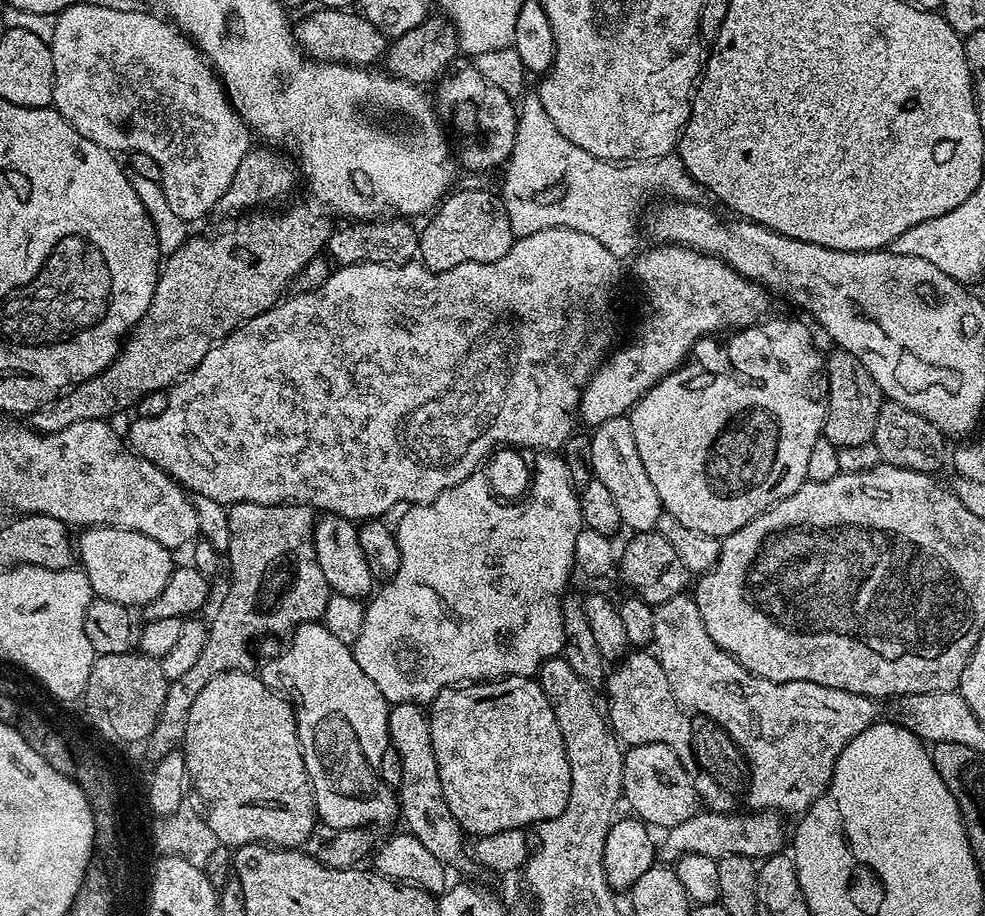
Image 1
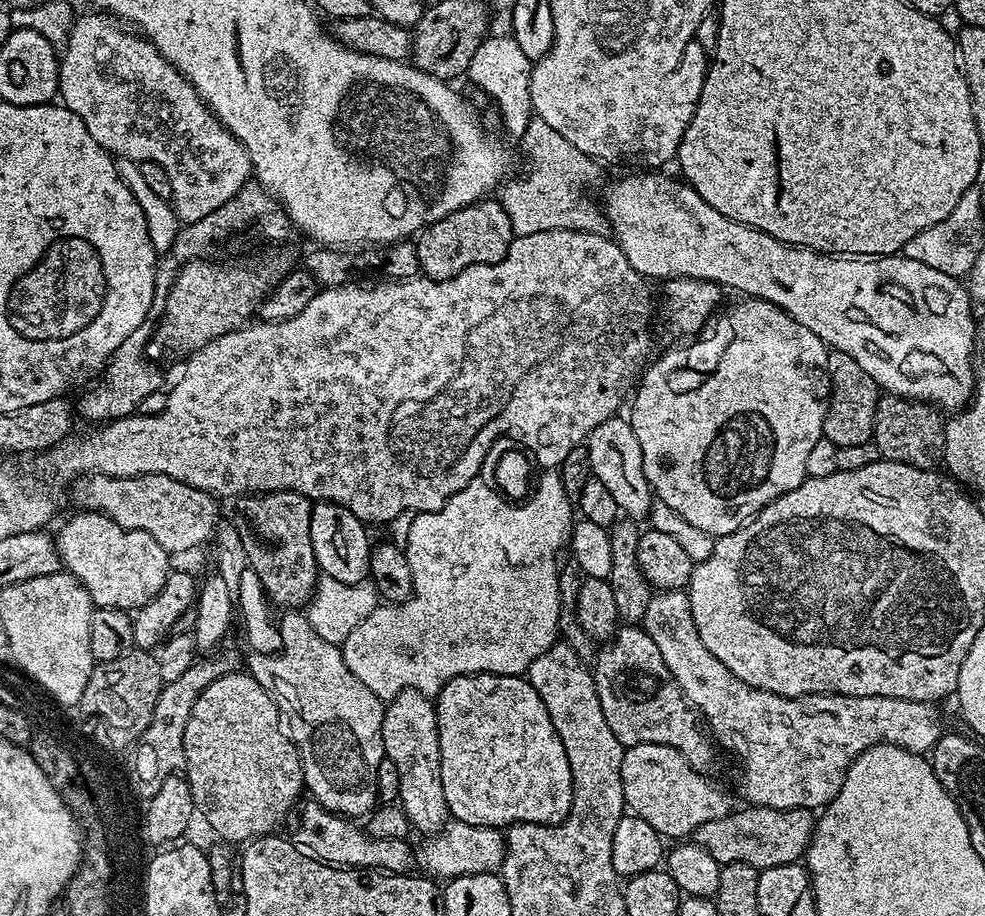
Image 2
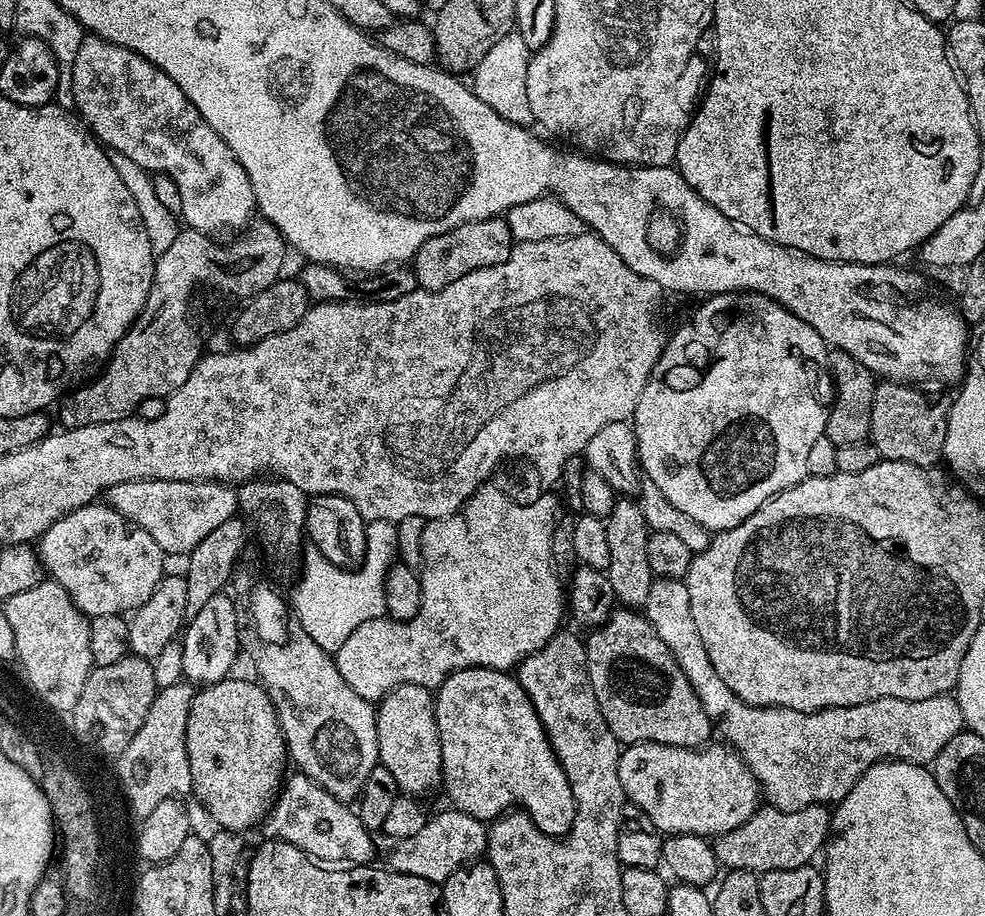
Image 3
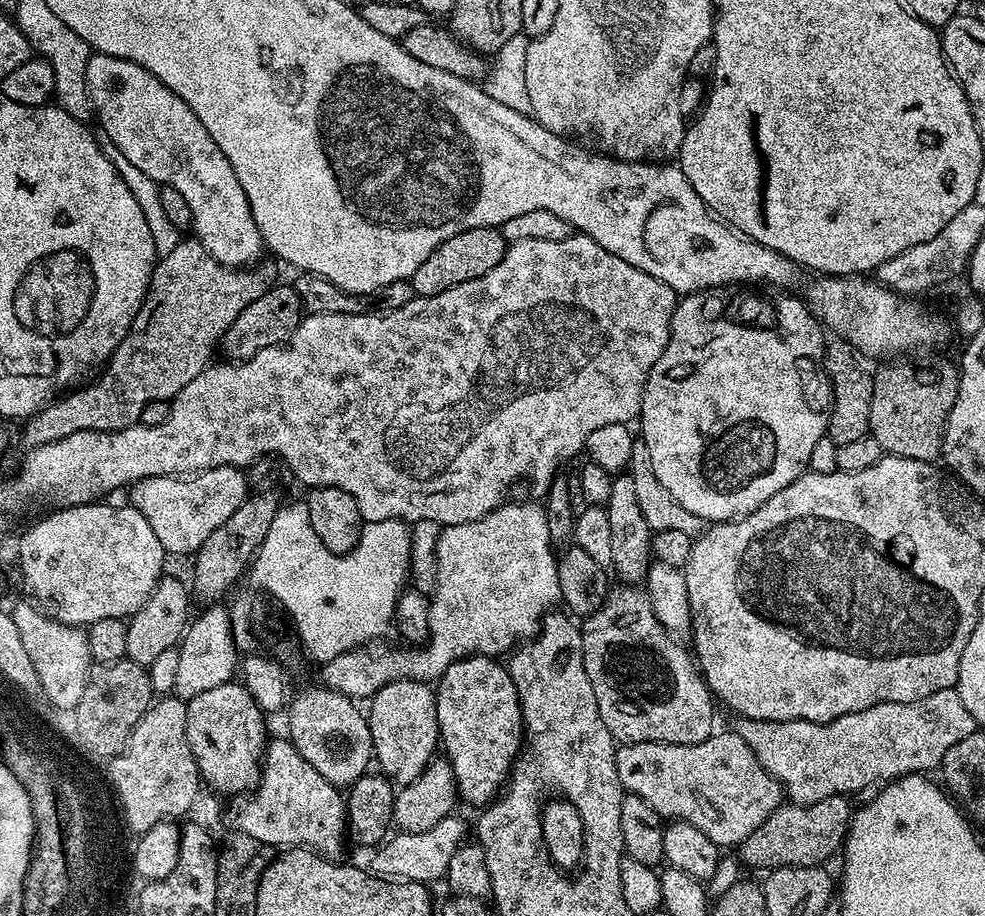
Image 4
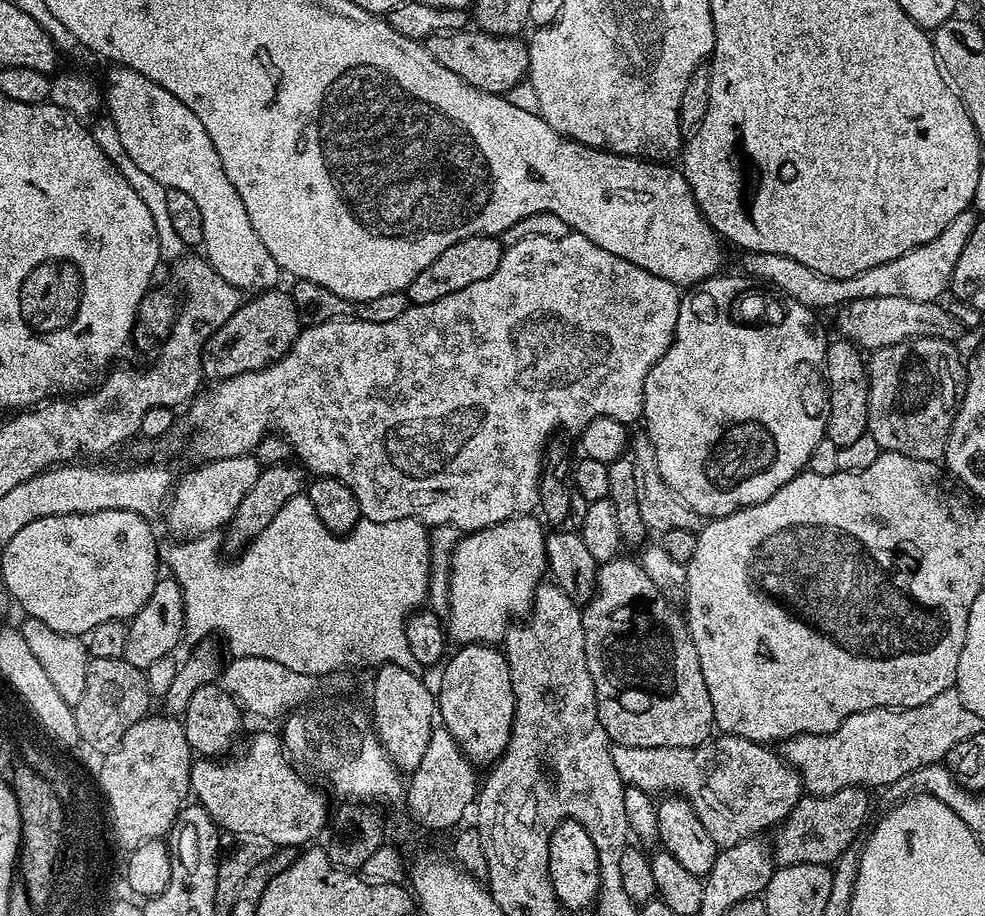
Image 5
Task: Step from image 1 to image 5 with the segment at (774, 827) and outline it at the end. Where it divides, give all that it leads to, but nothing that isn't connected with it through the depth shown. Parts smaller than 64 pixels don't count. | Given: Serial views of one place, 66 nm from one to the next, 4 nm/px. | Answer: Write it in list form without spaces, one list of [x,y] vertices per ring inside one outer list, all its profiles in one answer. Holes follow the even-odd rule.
[[[847,788],[846,790],[838,790],[829,796],[814,796],[811,794],[805,794],[801,796],[798,806],[794,806],[794,810],[790,810],[790,814],[787,818],[785,818],[784,823],[779,825],[778,833],[780,832],[780,837],[777,838],[776,844],[774,840],[775,863],[781,868],[785,868],[786,866],[802,866],[803,864],[826,864],[829,866],[835,865],[836,859],[838,859],[838,857],[840,857],[844,851],[853,847],[853,845],[857,843],[855,841],[856,835],[858,835],[860,831],[862,831],[861,833],[865,831],[864,819],[866,819],[868,816],[868,796],[866,793],[867,791],[865,791],[864,788]]]

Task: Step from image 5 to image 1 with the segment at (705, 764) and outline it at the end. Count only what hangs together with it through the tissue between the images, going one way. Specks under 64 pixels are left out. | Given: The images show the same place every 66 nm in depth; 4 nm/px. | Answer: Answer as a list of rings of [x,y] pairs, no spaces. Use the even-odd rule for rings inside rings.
[[[633,744],[624,752],[622,782],[623,799],[635,815],[653,829],[667,830],[686,822],[698,810],[698,797],[692,780],[684,768],[679,752],[665,744]]]

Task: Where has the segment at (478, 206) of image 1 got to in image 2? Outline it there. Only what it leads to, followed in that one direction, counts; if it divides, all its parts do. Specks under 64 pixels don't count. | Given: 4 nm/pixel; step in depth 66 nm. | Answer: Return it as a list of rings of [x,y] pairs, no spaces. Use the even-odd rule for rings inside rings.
[[[485,198],[477,204],[466,206],[462,210],[454,210],[446,218],[423,229],[415,237],[414,243],[420,272],[430,280],[452,280],[454,274],[479,264],[502,262],[510,250],[512,227],[503,203],[496,198]]]

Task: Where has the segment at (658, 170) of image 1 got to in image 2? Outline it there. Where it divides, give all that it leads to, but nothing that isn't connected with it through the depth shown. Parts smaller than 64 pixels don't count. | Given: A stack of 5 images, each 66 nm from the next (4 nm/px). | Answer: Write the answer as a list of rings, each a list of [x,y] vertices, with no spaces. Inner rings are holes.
[[[533,118],[522,137],[524,152],[532,172],[516,180],[508,189],[503,189],[502,203],[510,218],[513,237],[538,234],[546,230],[569,228],[579,232],[603,233],[606,217],[590,197],[584,193],[584,176],[592,176],[597,165],[591,156],[582,154],[558,130],[546,126],[546,122]]]

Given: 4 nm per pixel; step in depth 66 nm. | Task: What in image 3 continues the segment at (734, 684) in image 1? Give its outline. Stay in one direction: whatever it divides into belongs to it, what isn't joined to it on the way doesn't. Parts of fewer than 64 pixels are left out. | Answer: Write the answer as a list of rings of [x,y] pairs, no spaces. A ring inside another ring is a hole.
[[[653,579],[650,586],[650,594],[646,598],[642,612],[643,615],[647,616],[650,626],[654,626],[658,638],[662,638],[662,642],[666,642],[670,654],[674,654],[674,658],[678,662],[682,674],[686,674],[690,686],[694,686],[694,694],[698,694],[698,702],[702,702],[702,710],[706,710],[713,729],[719,735],[721,732],[725,736],[721,737],[731,747],[735,748],[736,753],[744,759],[746,766],[754,774],[756,781],[760,783],[760,791],[763,799],[771,807],[782,810],[783,812],[802,810],[806,806],[814,806],[815,804],[823,804],[825,806],[839,804],[842,798],[846,798],[846,794],[850,794],[850,790],[854,790],[854,782],[858,782],[858,778],[862,778],[862,774],[866,774],[866,770],[880,760],[905,760],[911,764],[931,765],[932,761],[935,760],[938,753],[942,750],[942,746],[946,746],[946,742],[950,742],[950,738],[954,738],[954,734],[965,731],[964,715],[960,709],[960,704],[956,701],[955,695],[952,694],[935,696],[934,698],[922,698],[921,700],[878,698],[874,702],[862,702],[858,706],[824,708],[820,712],[803,712],[802,710],[790,710],[789,708],[759,708],[753,704],[747,704],[746,702],[742,702],[742,698],[738,698],[738,694],[734,694],[734,690],[730,690],[730,686],[726,686],[726,682],[722,682],[722,678],[718,678],[718,670],[714,670],[714,662],[710,662],[710,654],[706,654],[706,646],[702,646],[702,638],[698,638],[698,626],[694,626],[694,618],[690,614],[690,590],[684,585],[683,580]]]

